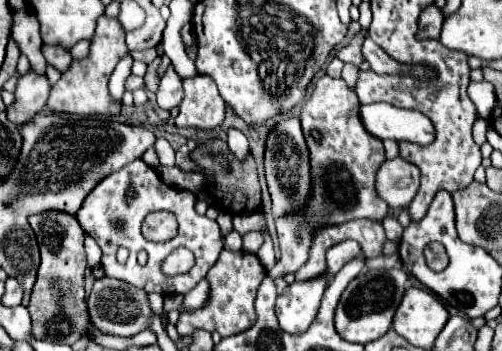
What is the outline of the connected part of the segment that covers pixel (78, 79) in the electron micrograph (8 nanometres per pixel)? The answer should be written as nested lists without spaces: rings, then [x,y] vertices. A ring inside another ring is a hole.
[[[102,16],[98,20],[90,54],[82,60],[72,60],[70,68],[62,74],[62,78],[54,84],[52,94],[48,98],[48,108],[52,112],[64,112],[78,117],[95,118],[111,117],[120,114],[122,102],[116,102],[108,92],[108,80],[112,70],[116,68],[118,60],[128,54],[126,42],[124,42],[124,30],[116,18]]]

